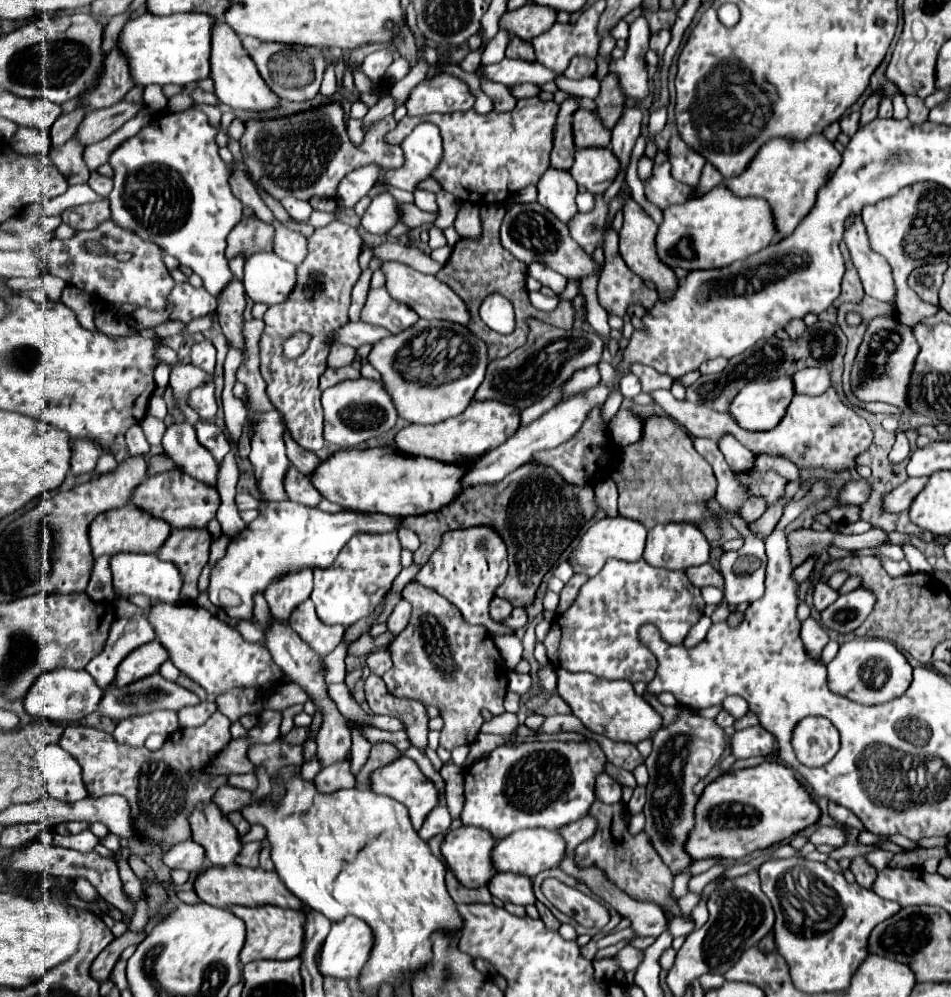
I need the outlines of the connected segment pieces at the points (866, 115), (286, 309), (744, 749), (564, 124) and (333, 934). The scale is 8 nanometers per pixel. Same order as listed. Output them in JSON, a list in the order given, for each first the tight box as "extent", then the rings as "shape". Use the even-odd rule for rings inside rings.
[{"extent":[860,94,880,126],"shape":[[[874,94],[874,96],[870,96],[870,98],[864,102],[864,106],[862,106],[862,110],[860,110],[860,124],[862,124],[862,126],[868,124],[868,122],[872,122],[872,118],[876,118],[876,114],[878,114],[878,104],[880,104],[880,94]]]},{"extent":[260,222,364,452],"shape":[[[332,222],[308,238],[308,256],[298,266],[298,290],[290,296],[290,302],[268,308],[264,322],[266,328],[260,338],[260,374],[266,380],[266,392],[274,408],[282,414],[292,438],[306,450],[316,452],[324,446],[322,438],[322,406],[318,378],[326,370],[326,358],[332,348],[332,334],[348,322],[350,292],[360,276],[358,256],[364,240],[356,228],[344,222]],[[292,332],[310,332],[312,340],[304,354],[296,360],[286,360],[282,342]]]},{"extent":[732,726,774,758],"shape":[[[752,726],[740,730],[732,736],[732,754],[736,758],[750,758],[750,756],[766,756],[774,750],[774,736],[764,730],[762,726]]]},{"extent":[550,100,576,170],"shape":[[[566,100],[560,104],[560,112],[556,118],[556,126],[554,126],[554,146],[550,152],[550,168],[556,170],[570,170],[572,162],[574,162],[574,140],[572,140],[572,126],[570,126],[570,118],[576,110],[576,100]]]},{"extent":[318,916,372,980],"shape":[[[346,916],[332,924],[332,930],[322,946],[318,970],[322,976],[350,980],[360,974],[360,968],[370,956],[372,930],[356,916]]]}]

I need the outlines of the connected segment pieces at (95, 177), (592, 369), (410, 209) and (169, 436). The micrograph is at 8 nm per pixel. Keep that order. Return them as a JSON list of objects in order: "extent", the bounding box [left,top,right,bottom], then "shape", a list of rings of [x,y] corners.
[{"extent":[88,170,112,198],"shape":[[[96,170],[90,172],[90,180],[88,180],[88,184],[92,186],[92,190],[94,190],[96,194],[100,194],[100,196],[104,196],[104,198],[112,192],[112,180],[106,178],[106,176],[102,176],[102,174],[98,174]]]},{"extent":[560,366,600,402],"shape":[[[588,366],[584,370],[578,370],[572,378],[568,378],[562,384],[562,400],[560,402],[564,402],[566,398],[570,398],[570,394],[576,396],[576,394],[586,392],[590,388],[596,388],[598,382],[600,382],[600,372],[598,372],[596,366]]]},{"extent":[398,204,436,228],"shape":[[[400,204],[402,212],[398,212],[398,220],[402,224],[406,224],[408,228],[418,228],[422,224],[432,224],[436,214],[428,214],[428,212],[422,212],[416,204]]]},{"extent":[162,422,220,488],"shape":[[[186,422],[170,426],[166,430],[166,434],[164,434],[162,446],[164,446],[164,452],[176,464],[178,470],[182,470],[188,476],[192,476],[192,478],[196,478],[200,482],[206,482],[208,486],[216,488],[220,464],[196,440],[194,426],[186,424]]]}]

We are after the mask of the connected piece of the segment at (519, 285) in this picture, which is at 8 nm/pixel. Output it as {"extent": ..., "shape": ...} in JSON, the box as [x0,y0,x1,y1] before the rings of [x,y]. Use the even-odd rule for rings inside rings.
{"extent":[436,204,574,360],"shape":[[[490,204],[490,206],[484,206],[480,210],[480,218],[482,218],[482,236],[478,240],[466,240],[462,238],[454,250],[452,250],[452,256],[448,260],[446,266],[442,266],[442,270],[436,274],[444,284],[448,284],[454,292],[460,294],[460,298],[466,302],[470,314],[472,314],[472,322],[470,322],[470,330],[474,334],[478,334],[478,338],[484,338],[486,346],[488,346],[488,356],[490,360],[496,360],[496,358],[502,358],[502,356],[508,356],[510,352],[514,352],[516,348],[524,346],[526,344],[526,336],[528,336],[528,326],[526,326],[526,318],[528,316],[536,316],[544,322],[550,322],[552,326],[558,326],[558,328],[564,328],[564,330],[570,330],[572,324],[574,324],[574,310],[572,310],[572,304],[570,302],[562,302],[556,310],[552,312],[542,312],[542,310],[536,310],[532,304],[530,304],[530,298],[528,298],[528,290],[524,286],[524,278],[526,278],[526,264],[524,262],[518,262],[502,244],[500,244],[500,222],[502,222],[502,214],[504,214],[504,208],[502,206],[496,206],[496,204]],[[490,294],[500,294],[504,298],[508,298],[514,306],[514,314],[516,314],[516,328],[514,332],[510,334],[498,334],[494,330],[490,330],[480,314],[478,314],[478,308],[480,304],[484,302],[486,296]]]}

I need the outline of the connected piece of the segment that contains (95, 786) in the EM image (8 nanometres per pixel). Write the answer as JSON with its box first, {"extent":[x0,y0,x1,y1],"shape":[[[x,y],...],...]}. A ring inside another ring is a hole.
{"extent":[60,712,230,848],"shape":[[[214,712],[206,724],[190,730],[176,730],[168,736],[164,746],[156,752],[150,752],[148,748],[130,748],[124,744],[114,742],[112,734],[88,728],[88,726],[68,726],[60,738],[60,746],[80,764],[82,768],[82,780],[92,796],[104,796],[118,792],[122,794],[130,804],[130,818],[132,828],[138,838],[142,838],[152,848],[172,848],[174,844],[180,844],[192,836],[190,830],[190,814],[198,804],[212,802],[212,796],[220,786],[228,782],[228,776],[208,776],[204,768],[230,744],[230,720],[222,712]]]}

